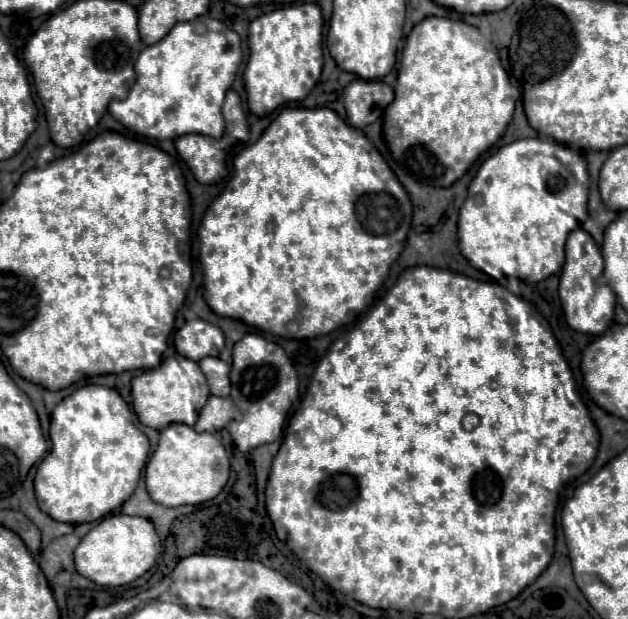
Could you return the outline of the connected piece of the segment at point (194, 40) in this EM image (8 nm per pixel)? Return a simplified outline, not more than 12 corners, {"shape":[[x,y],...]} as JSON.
{"shape":[[209,16],[139,54],[109,112],[150,139],[221,138],[239,36]]}

